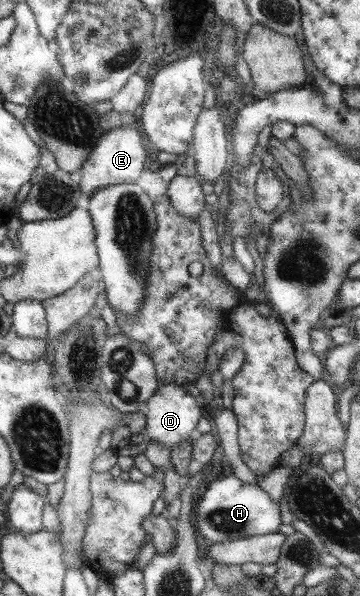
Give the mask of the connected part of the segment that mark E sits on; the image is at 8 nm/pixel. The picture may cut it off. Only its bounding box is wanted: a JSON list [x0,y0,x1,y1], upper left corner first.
[81,127,147,198]

